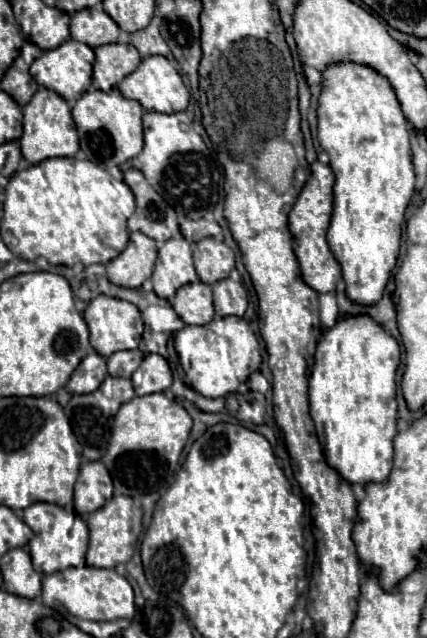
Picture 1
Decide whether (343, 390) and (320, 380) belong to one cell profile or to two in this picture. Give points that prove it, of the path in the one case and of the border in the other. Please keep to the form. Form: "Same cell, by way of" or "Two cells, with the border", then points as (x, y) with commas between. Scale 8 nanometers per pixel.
Same cell, by way of (331, 383)

